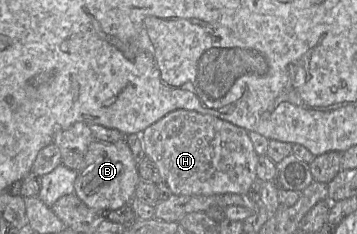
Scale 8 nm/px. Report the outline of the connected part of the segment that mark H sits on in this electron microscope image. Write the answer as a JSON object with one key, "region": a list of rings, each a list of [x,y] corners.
{"region":[[[177,109],[148,126],[141,136],[145,155],[157,166],[162,180],[174,195],[247,194],[252,183],[257,179],[256,166],[259,155],[248,132],[218,117]]]}

